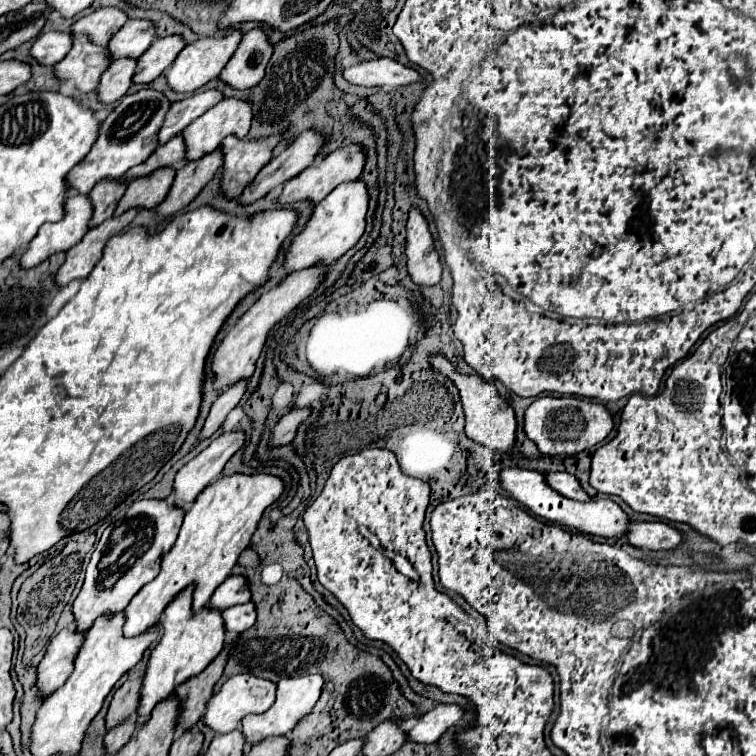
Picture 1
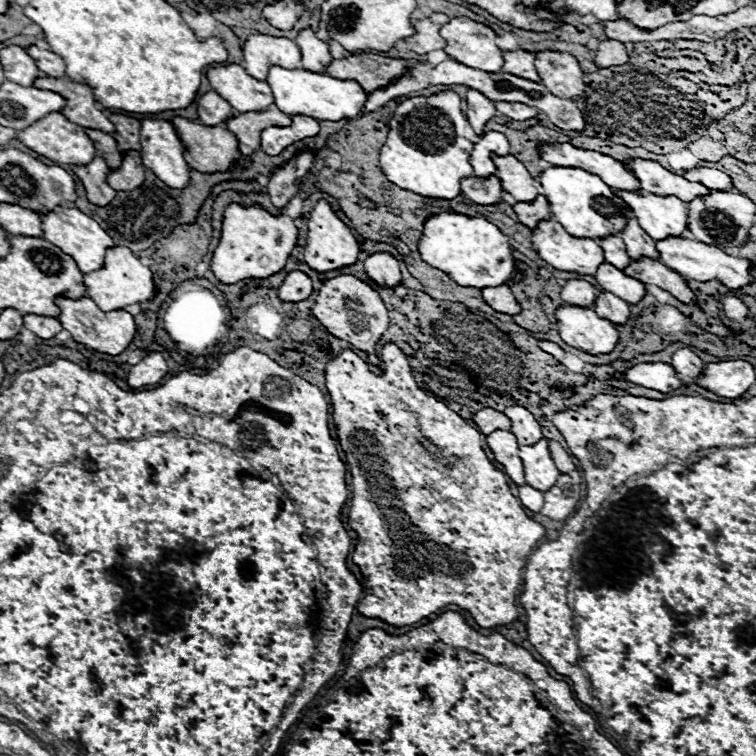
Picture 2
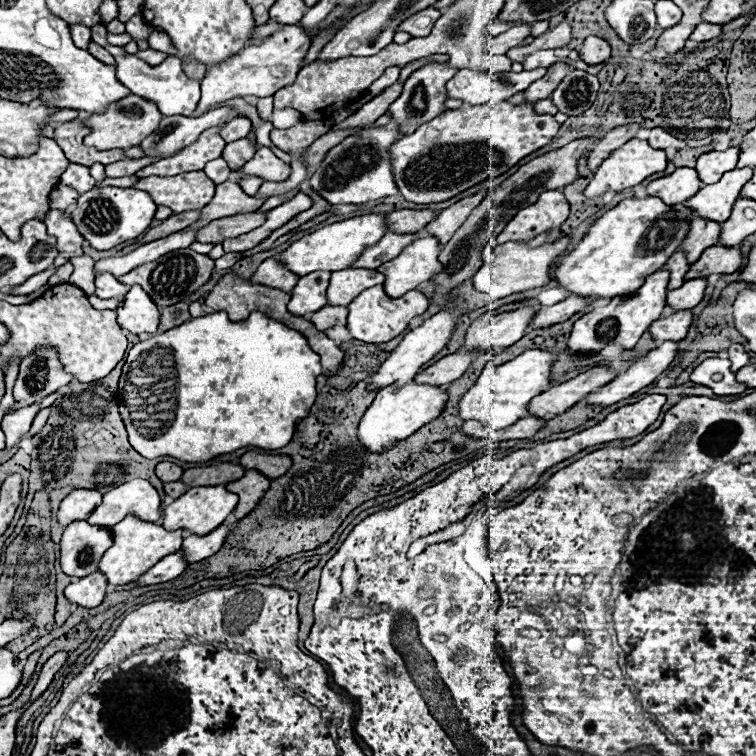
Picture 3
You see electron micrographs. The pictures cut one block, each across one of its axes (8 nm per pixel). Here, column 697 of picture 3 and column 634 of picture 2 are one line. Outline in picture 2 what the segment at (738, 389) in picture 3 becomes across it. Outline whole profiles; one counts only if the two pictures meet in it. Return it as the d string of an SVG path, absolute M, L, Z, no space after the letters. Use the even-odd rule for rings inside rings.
M664 362L638 364L626 372L626 380L658 392L672 392L682 386L682 378L678 376L678 372Z

